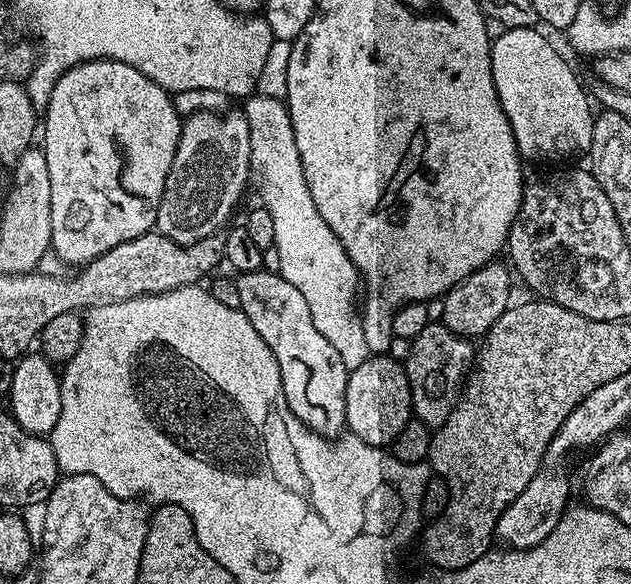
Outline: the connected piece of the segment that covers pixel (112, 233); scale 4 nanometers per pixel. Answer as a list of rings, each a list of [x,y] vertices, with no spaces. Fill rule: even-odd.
[[[97,58],[91,62],[82,62],[79,66],[73,66],[70,70],[65,70],[56,80],[52,88],[52,96],[44,108],[46,114],[46,127],[41,127],[40,138],[42,142],[40,149],[46,154],[48,164],[48,184],[52,186],[50,196],[50,207],[52,208],[52,234],[50,245],[53,253],[58,253],[58,258],[62,262],[71,262],[74,268],[91,262],[94,258],[99,258],[104,252],[116,248],[116,244],[124,244],[128,240],[136,240],[136,236],[149,234],[155,229],[158,221],[158,205],[162,199],[162,186],[166,183],[168,172],[172,168],[172,160],[176,156],[176,148],[180,132],[182,131],[183,119],[178,118],[178,110],[174,107],[175,100],[172,94],[156,84],[144,72],[132,68],[128,64],[120,64],[112,58]]]

